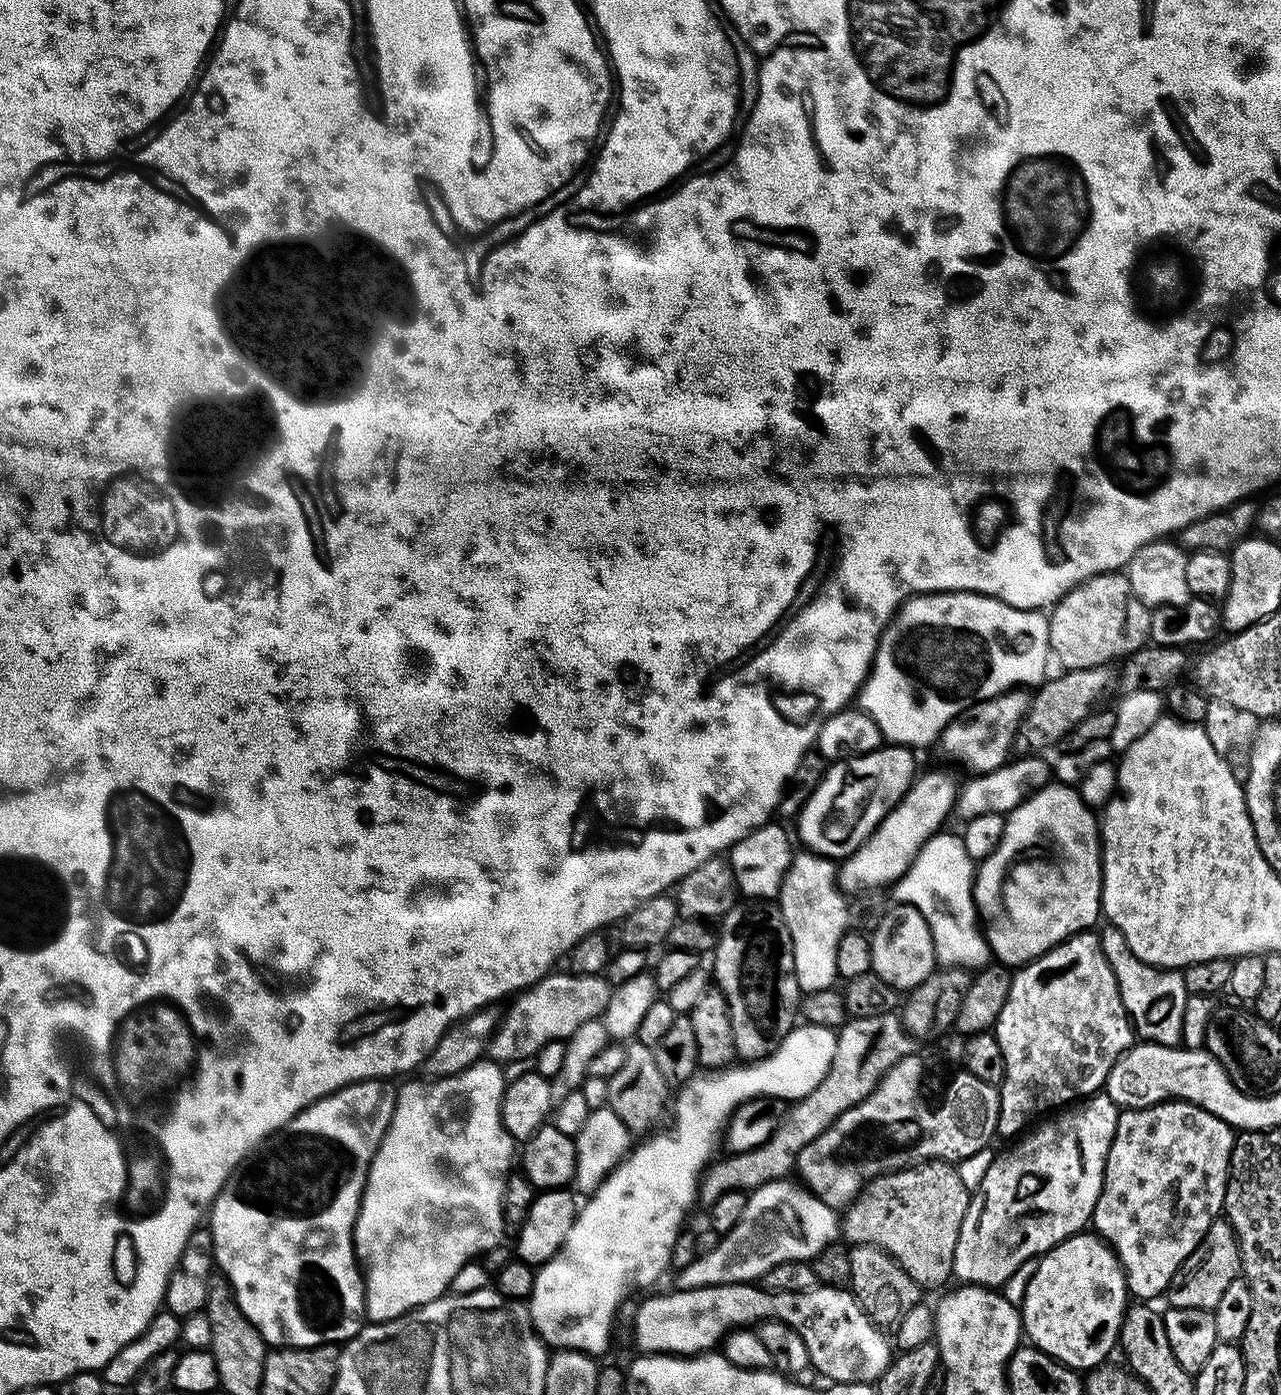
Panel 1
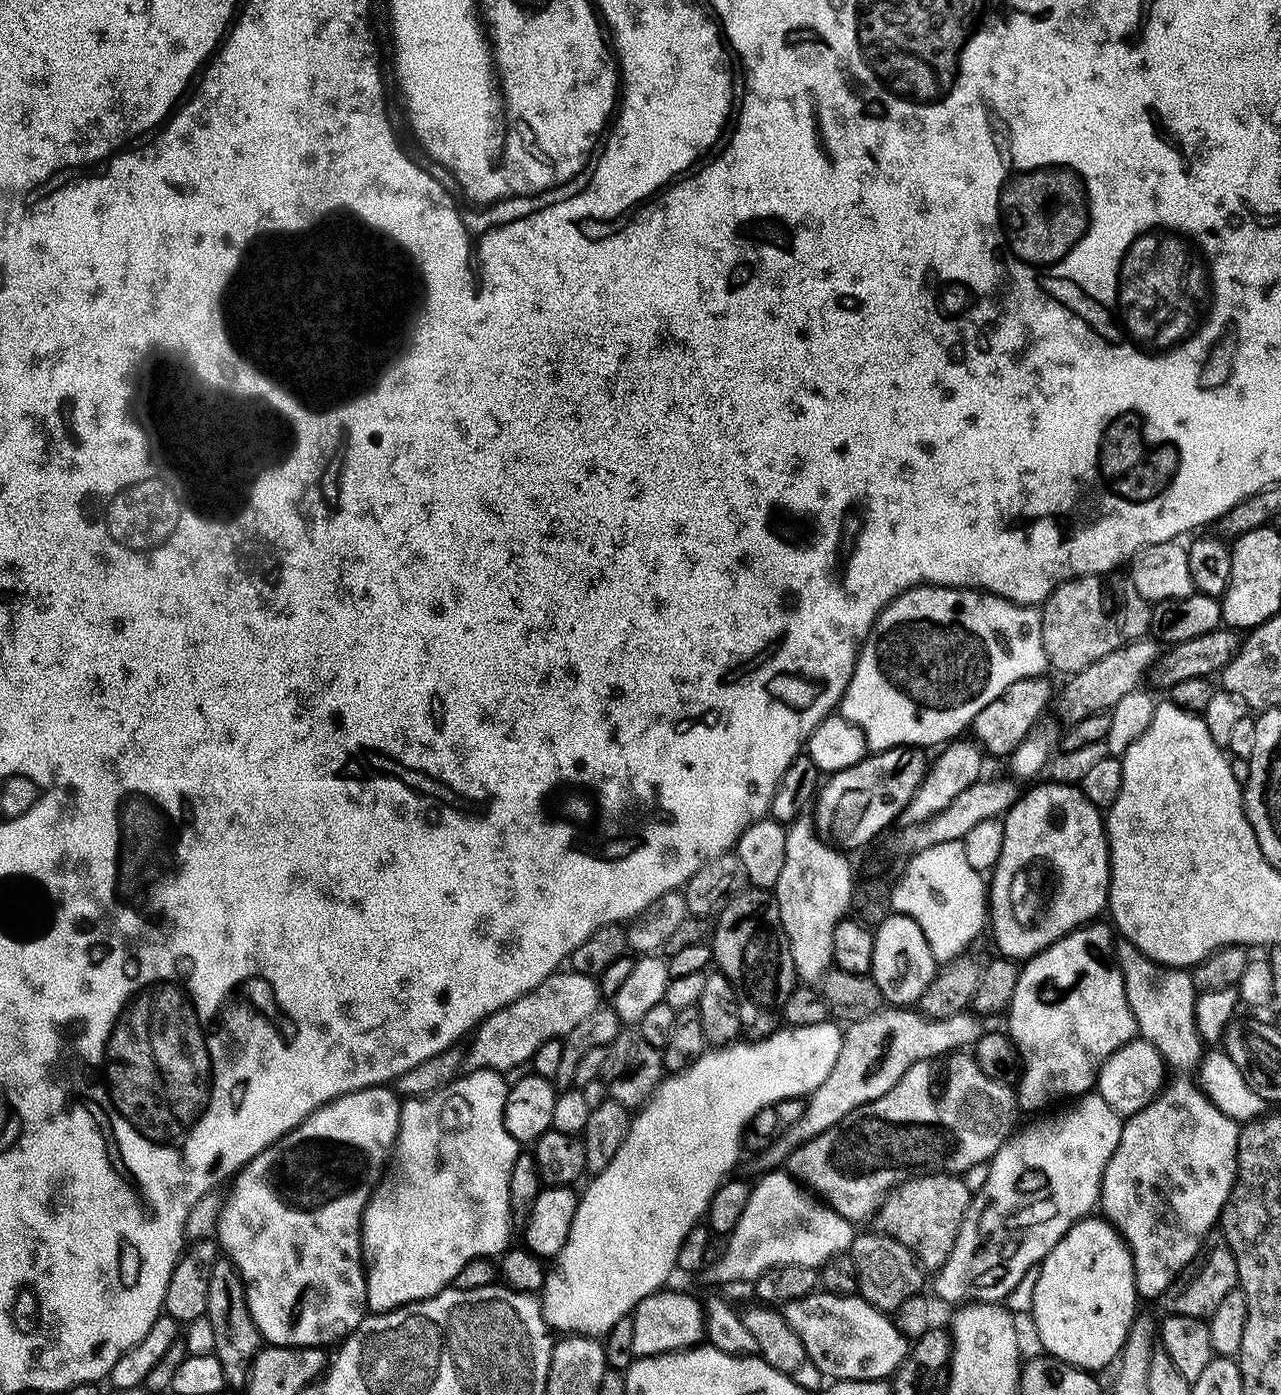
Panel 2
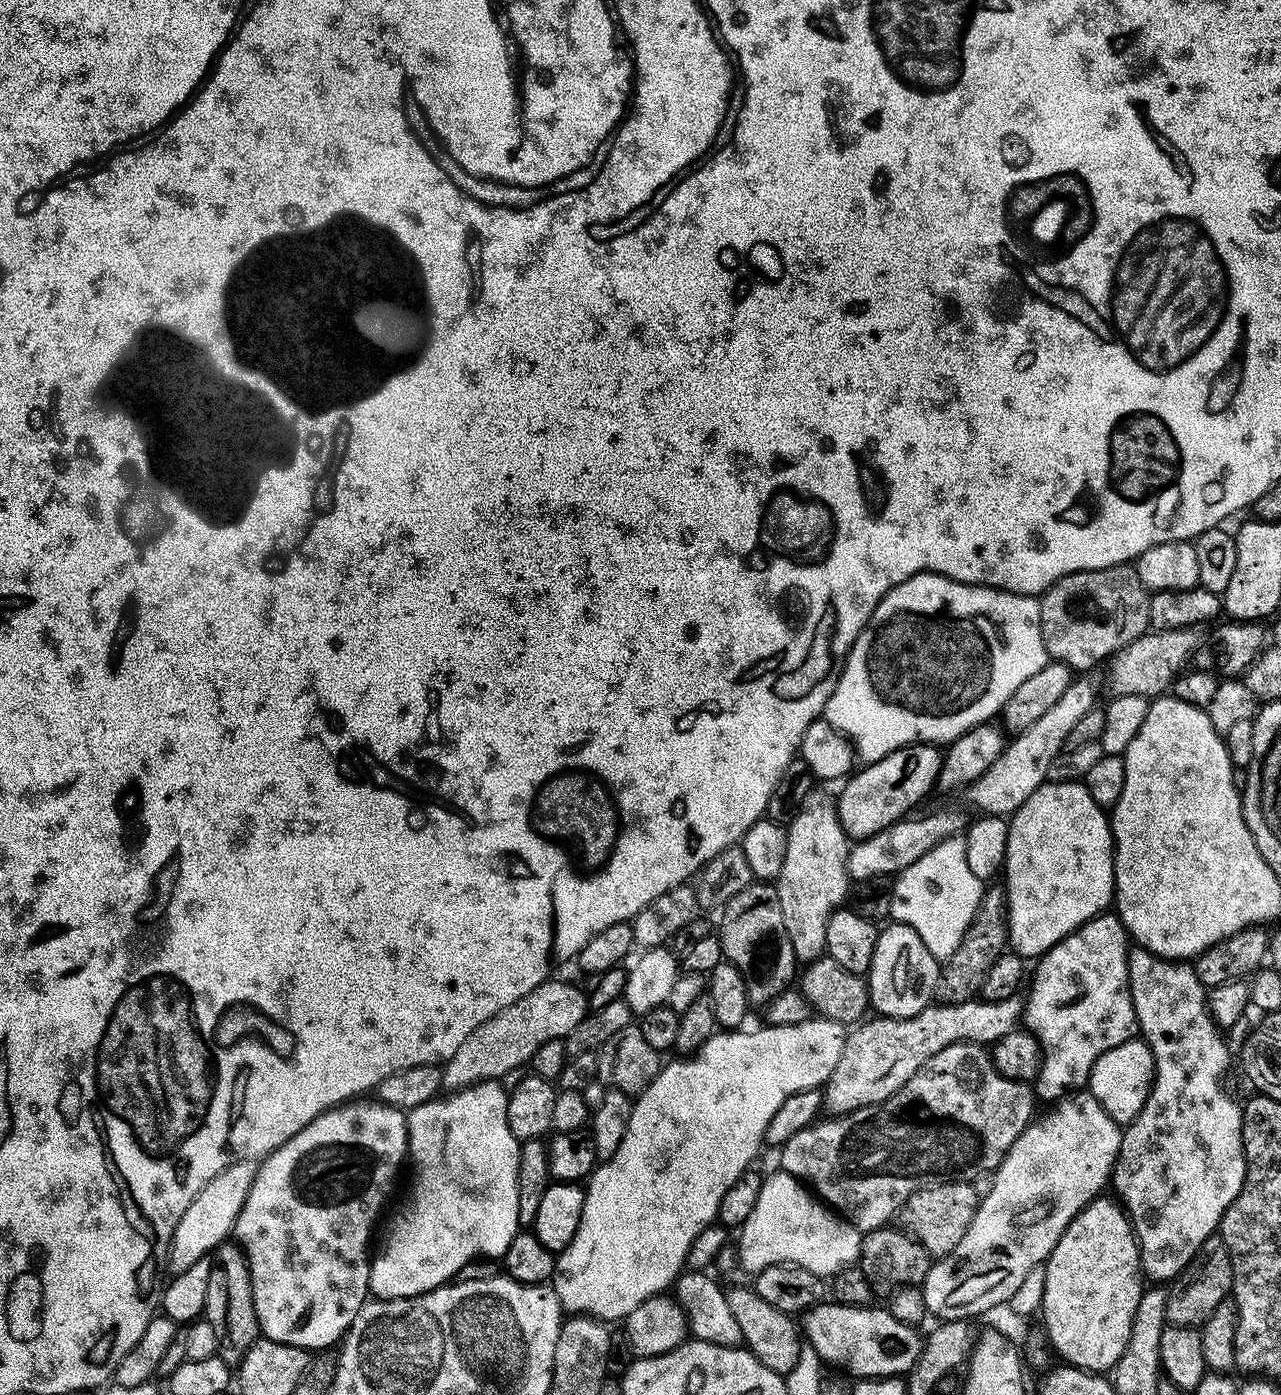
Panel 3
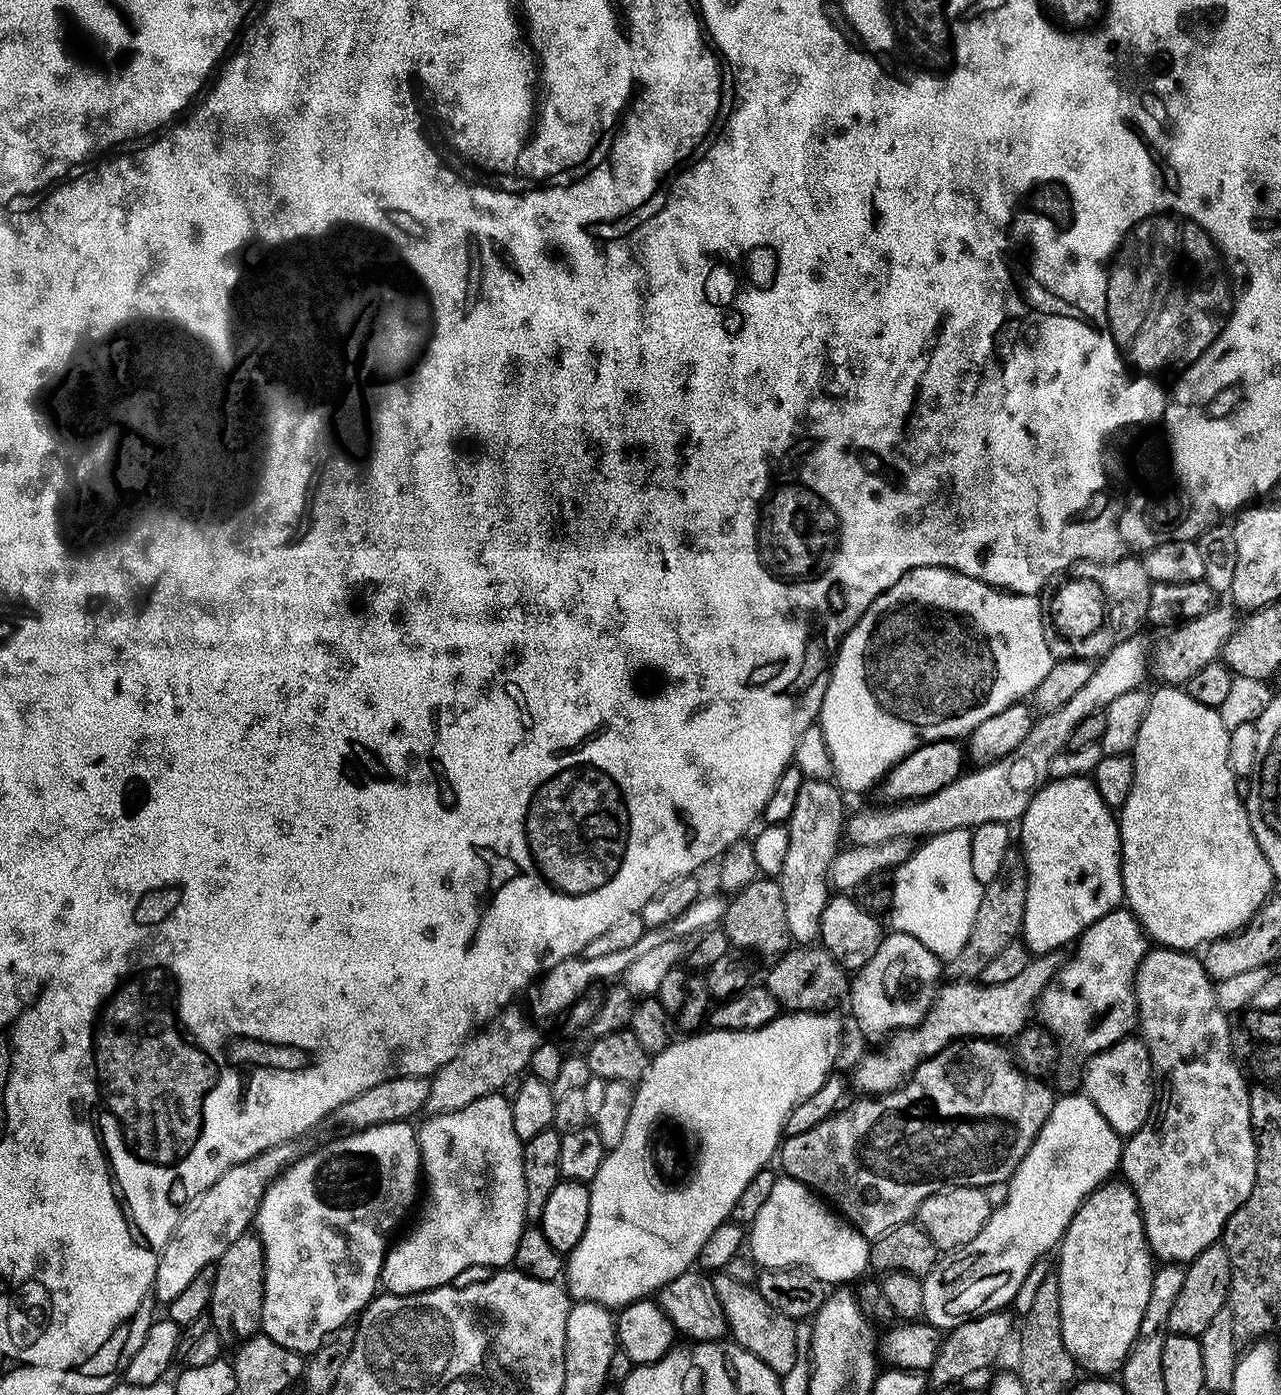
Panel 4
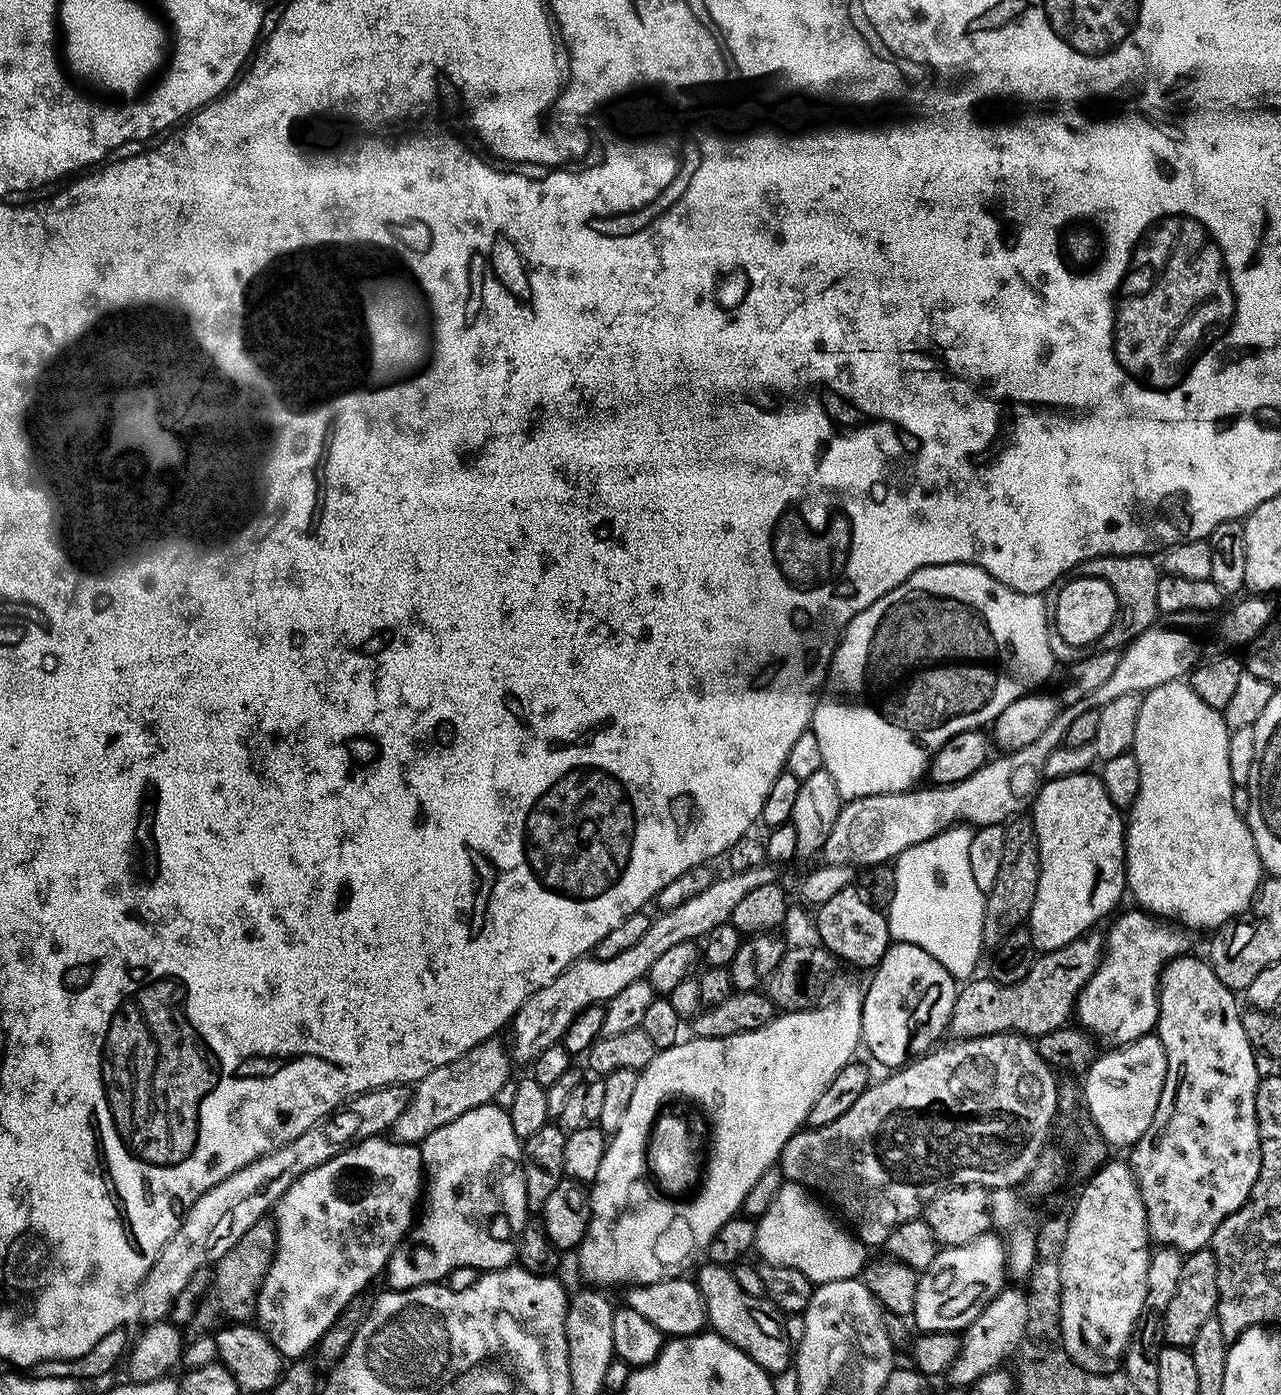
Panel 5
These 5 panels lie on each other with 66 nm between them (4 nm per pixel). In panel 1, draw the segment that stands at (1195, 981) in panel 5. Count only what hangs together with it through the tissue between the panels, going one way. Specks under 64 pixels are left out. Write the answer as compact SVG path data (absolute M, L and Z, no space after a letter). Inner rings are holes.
M1108 926L1105 932L1099 933L1102 942L1102 954L1106 954L1106 962L1110 962L1110 970L1114 970L1114 978L1118 982L1118 990L1122 998L1122 1006L1128 1012L1135 1031L1140 1032L1145 1041L1154 1044L1165 1044L1171 1048L1181 1043L1182 1014L1186 1014L1186 1002L1189 994L1186 990L1183 971L1170 968L1156 968L1153 964L1142 962L1130 946L1126 946L1126 938L1122 938L1122 930ZM1165 1100L1164 1103L1155 1104L1152 1108L1125 1108L1119 1113L1117 1130L1113 1141L1110 1142L1109 1154L1105 1160L1104 1185L1100 1191L1096 1208L1092 1212L1090 1224L1091 1227L1097 1228L1093 1229L1119 1258L1120 1267L1124 1269L1124 1277L1128 1279L1129 1293L1137 1301L1152 1302L1155 1301L1155 1296L1163 1297L1167 1293L1170 1282L1175 1280L1177 1272L1180 1271L1182 1262L1186 1262L1186 1258L1190 1258L1190 1254L1196 1249L1198 1242L1204 1240L1204 1235L1208 1233L1212 1223L1223 1213L1233 1139L1234 1129L1229 1124L1222 1122L1222 1118L1210 1114L1204 1108L1200 1108L1188 1100Z

